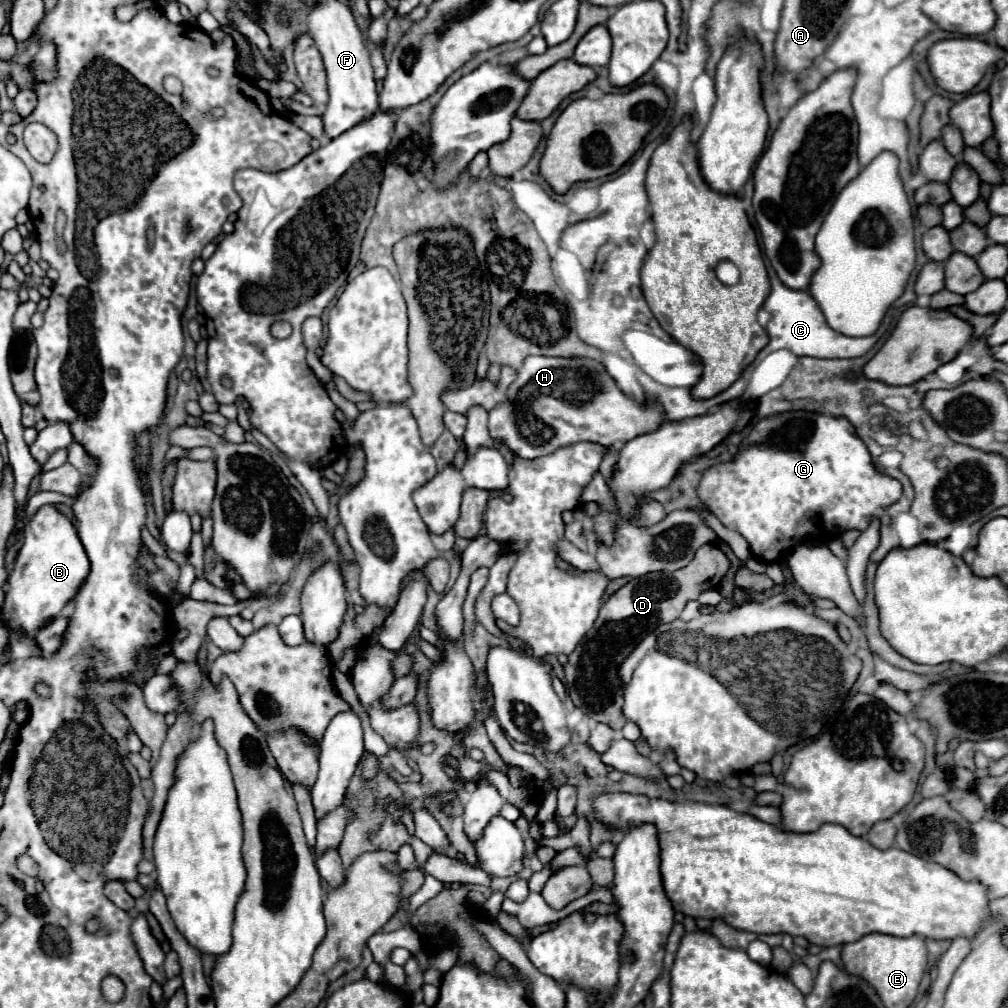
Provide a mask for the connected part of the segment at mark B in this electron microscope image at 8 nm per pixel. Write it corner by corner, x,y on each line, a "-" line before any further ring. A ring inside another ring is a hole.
42,505
24,525
24,543
6,581
2,619
10,631
38,631
46,621
60,615
62,607
78,593
80,585
84,585
88,573
90,561
72,521
54,505

